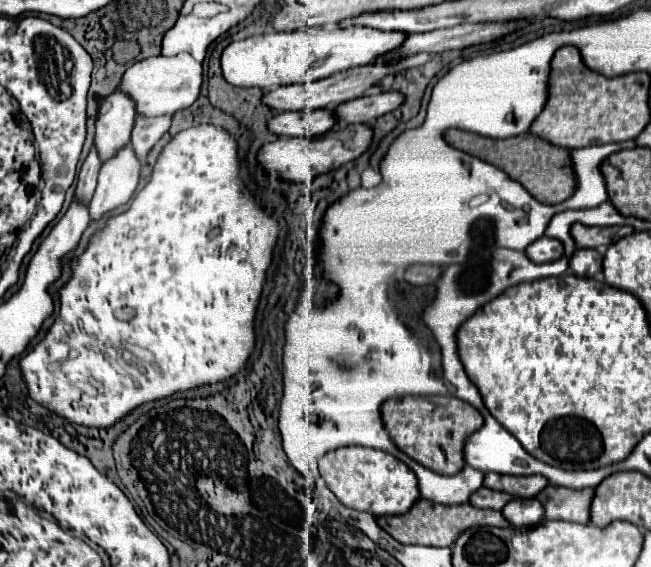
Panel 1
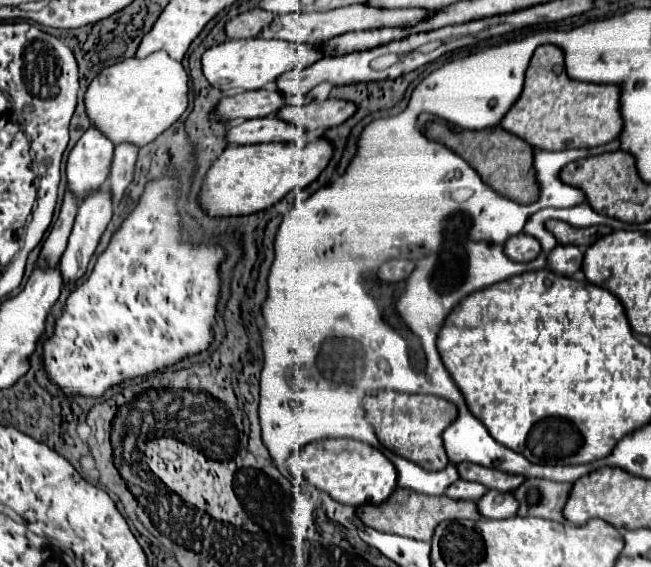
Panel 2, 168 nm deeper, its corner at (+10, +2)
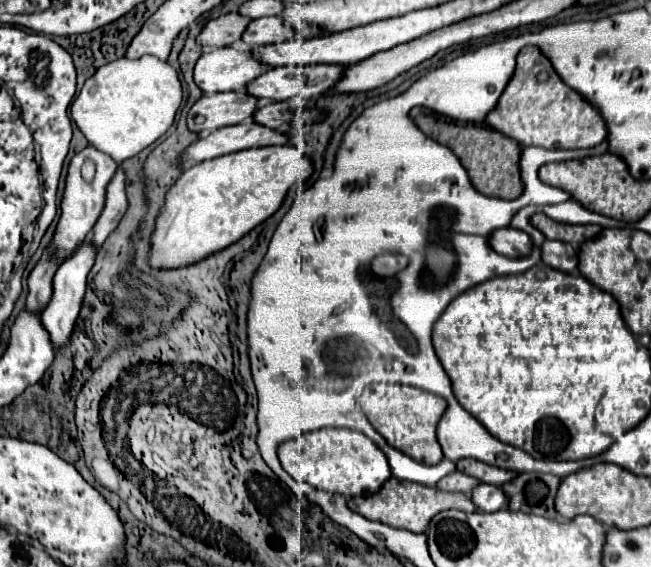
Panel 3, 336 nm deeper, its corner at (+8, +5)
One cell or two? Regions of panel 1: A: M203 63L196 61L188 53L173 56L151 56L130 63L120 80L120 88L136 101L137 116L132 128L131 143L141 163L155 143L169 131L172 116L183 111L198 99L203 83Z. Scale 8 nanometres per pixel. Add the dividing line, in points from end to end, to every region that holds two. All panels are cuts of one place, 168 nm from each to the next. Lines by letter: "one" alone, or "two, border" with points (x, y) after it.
A: two, border (137, 116), (156, 116), (162, 114), (169, 114), (171, 116)

